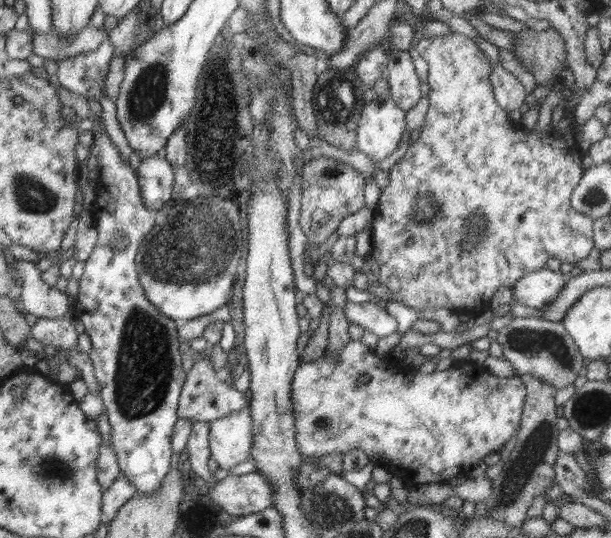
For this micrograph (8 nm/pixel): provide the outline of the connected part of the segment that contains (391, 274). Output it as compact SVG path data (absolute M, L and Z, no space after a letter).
M451 33L445 36L437 36L437 37L423 37L419 43L417 43L416 50L419 52L419 55L427 62L427 65L429 66L429 72L428 72L428 85L430 87L430 92L428 93L429 96L429 107L426 114L426 117L424 119L424 123L422 125L422 131L421 135L419 135L419 138L413 142L408 148L407 153L405 153L405 156L402 159L399 159L391 169L388 170L389 172L389 183L387 183L387 186L385 189L383 189L383 192L381 194L381 197L379 198L378 204L373 209L374 210L374 218L372 221L372 251L370 254L372 255L372 258L374 261L377 261L379 264L379 276L377 283L381 285L385 285L388 287L389 291L392 293L392 299L393 302L398 302L401 305L405 305L409 308L415 309L417 311L423 312L426 309L437 309L437 308L445 308L448 310L451 310L453 313L456 313L457 311L463 311L463 313L466 313L469 317L471 316L477 316L483 312L490 311L489 304L491 303L492 295L499 289L499 287L513 287L515 283L518 282L519 278L522 278L526 273L537 271L538 269L545 268L546 267L546 261L550 257L555 257L555 259L559 259L561 263L574 263L576 265L579 264L580 261L583 261L584 258L587 258L590 255L590 251L593 250L594 247L594 239L593 239L593 222L594 219L591 219L590 217L587 217L586 215L583 215L582 213L579 213L575 211L572 208L572 205L570 204L570 197L572 194L572 191L577 187L577 184L579 183L579 180L581 179L581 176L583 175L583 167L582 167L582 160L585 157L585 152L580 149L576 142L576 132L572 129L571 125L567 125L565 123L565 119L562 119L555 127L551 126L551 128L540 131L538 133L537 130L535 130L535 126L527 127L524 124L521 126L512 126L508 121L507 117L505 116L505 113L502 111L501 107L495 102L495 99L493 97L493 90L492 87L489 85L489 82L491 81L491 72L493 72L492 63L489 60L489 57L485 57L483 54L483 51L478 47L478 45L474 42L473 38L465 37L465 35L460 35L459 33Z

